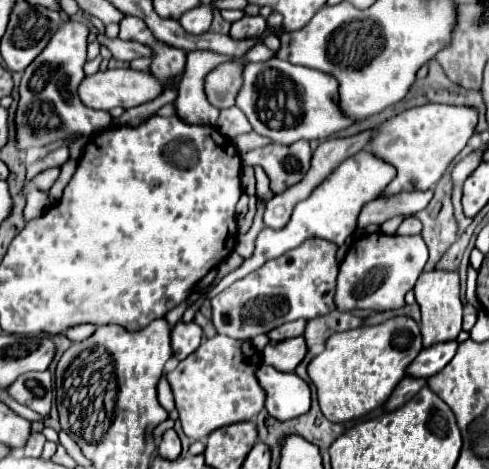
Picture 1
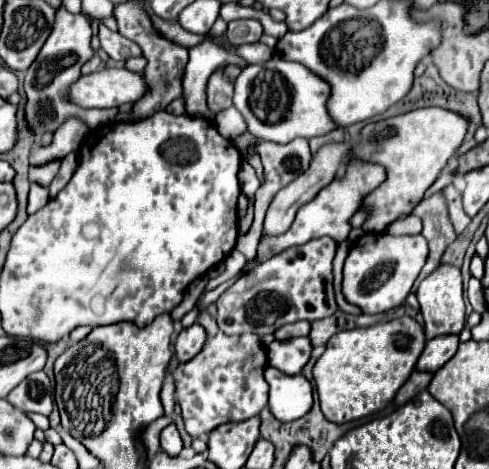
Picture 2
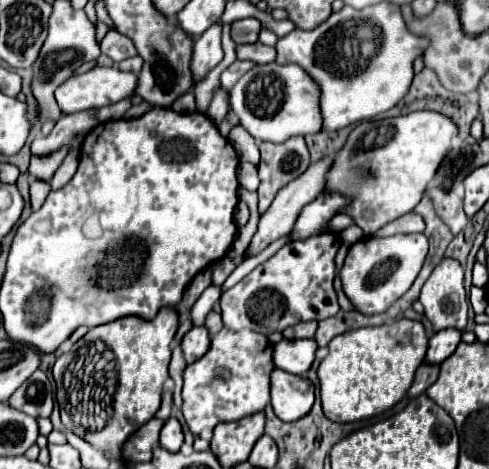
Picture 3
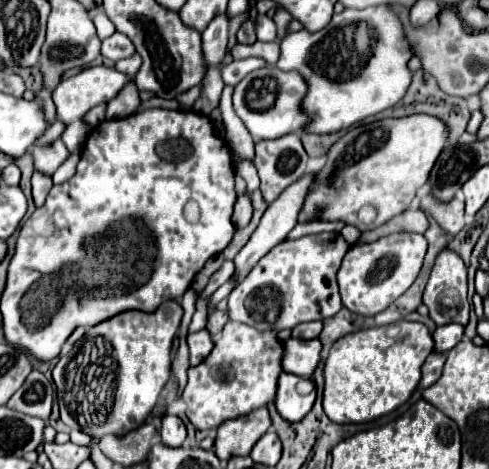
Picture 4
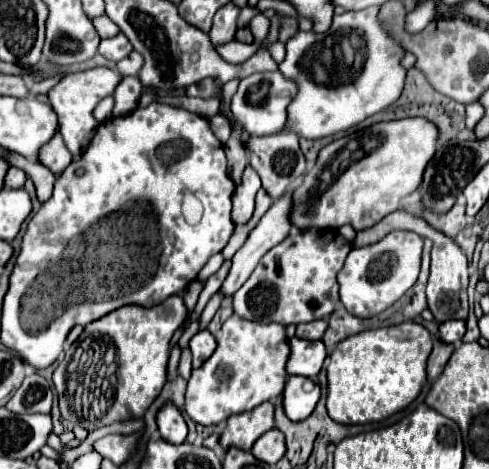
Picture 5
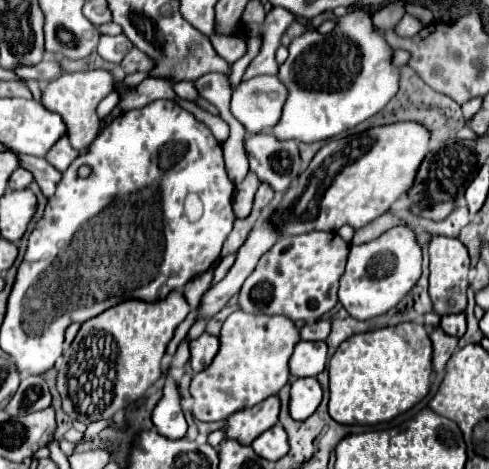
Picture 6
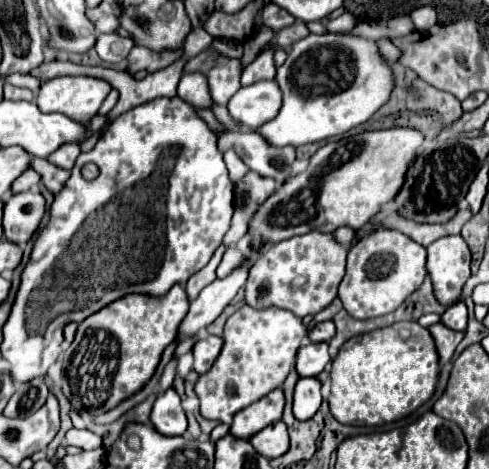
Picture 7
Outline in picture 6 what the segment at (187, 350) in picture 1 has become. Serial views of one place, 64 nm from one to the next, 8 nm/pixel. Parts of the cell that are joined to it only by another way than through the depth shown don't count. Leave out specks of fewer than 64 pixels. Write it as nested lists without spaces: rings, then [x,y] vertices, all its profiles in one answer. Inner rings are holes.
[[[204,332],[200,338],[190,342],[190,362],[192,362],[192,370],[200,372],[200,368],[206,368],[212,362],[212,356],[216,356],[216,348],[220,346],[218,338]]]

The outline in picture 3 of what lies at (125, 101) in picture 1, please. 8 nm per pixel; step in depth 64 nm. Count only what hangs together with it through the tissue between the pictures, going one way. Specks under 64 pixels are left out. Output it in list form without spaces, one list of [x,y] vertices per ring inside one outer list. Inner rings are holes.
[[[96,66],[86,74],[76,74],[70,80],[66,80],[58,90],[56,90],[56,100],[62,108],[64,114],[68,112],[78,112],[78,110],[92,110],[92,108],[102,108],[108,104],[116,104],[120,100],[132,98],[138,86],[138,78],[132,72],[122,72],[116,66],[112,68],[102,68]]]

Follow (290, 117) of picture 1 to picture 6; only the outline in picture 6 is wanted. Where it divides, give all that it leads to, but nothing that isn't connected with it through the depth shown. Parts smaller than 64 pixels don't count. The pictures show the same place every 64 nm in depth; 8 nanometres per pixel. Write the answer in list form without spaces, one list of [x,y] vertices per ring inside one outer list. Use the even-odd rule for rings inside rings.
[[[254,76],[240,82],[232,92],[230,110],[248,134],[268,132],[278,124],[286,98],[288,88],[284,88],[278,76]]]

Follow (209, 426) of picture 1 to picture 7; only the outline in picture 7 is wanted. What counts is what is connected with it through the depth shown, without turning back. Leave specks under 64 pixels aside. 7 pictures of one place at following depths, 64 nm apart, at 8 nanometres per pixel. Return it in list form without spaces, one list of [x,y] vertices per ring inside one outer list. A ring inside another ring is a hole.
[[[248,306],[236,310],[226,320],[222,336],[224,346],[220,356],[206,374],[198,376],[194,384],[202,418],[230,424],[236,412],[258,402],[268,392],[280,388],[294,366],[296,352],[304,338],[306,326],[298,316],[292,316],[292,312],[284,312],[280,308],[256,312]]]

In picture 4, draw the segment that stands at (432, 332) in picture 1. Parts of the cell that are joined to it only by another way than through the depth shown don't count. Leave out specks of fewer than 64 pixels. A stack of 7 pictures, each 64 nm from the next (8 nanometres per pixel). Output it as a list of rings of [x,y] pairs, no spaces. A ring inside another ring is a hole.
[[[448,248],[436,258],[436,264],[430,272],[428,284],[424,288],[424,296],[422,302],[428,306],[428,316],[436,322],[436,326],[444,326],[450,322],[456,324],[468,324],[468,312],[470,312],[470,304],[466,298],[466,266],[462,262],[462,258],[454,252],[450,252]]]

